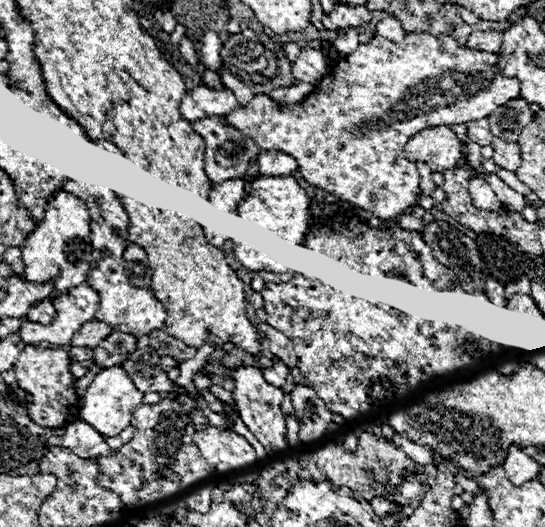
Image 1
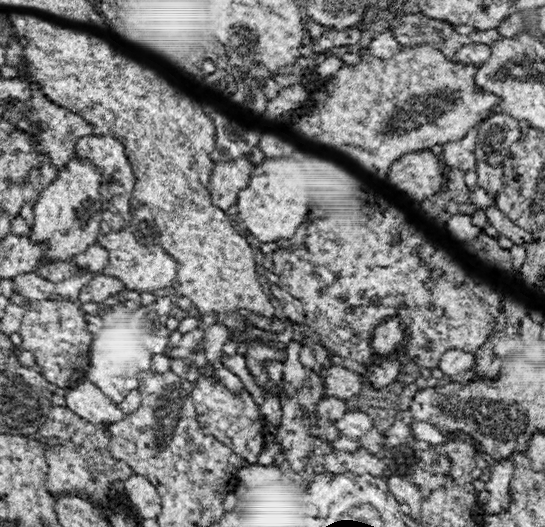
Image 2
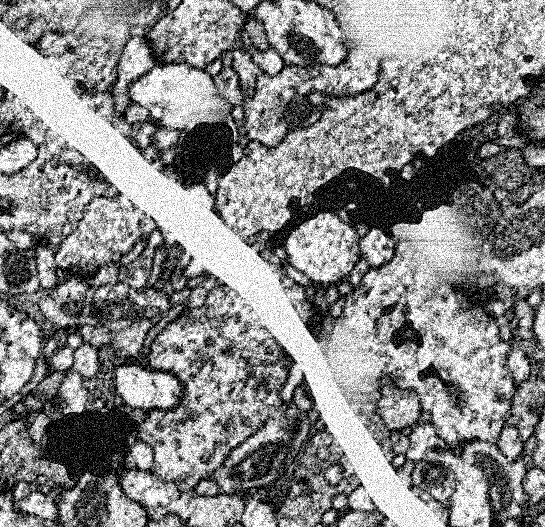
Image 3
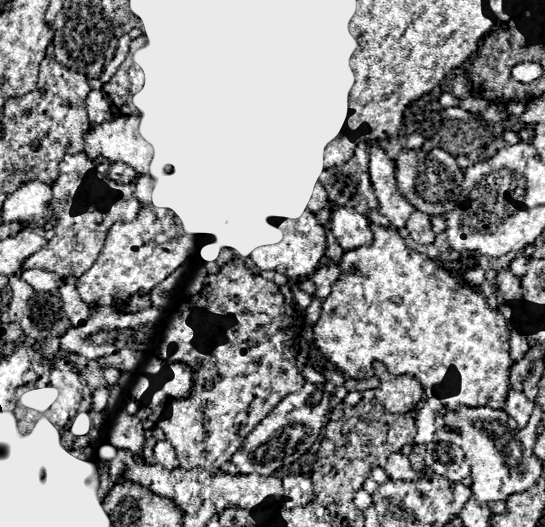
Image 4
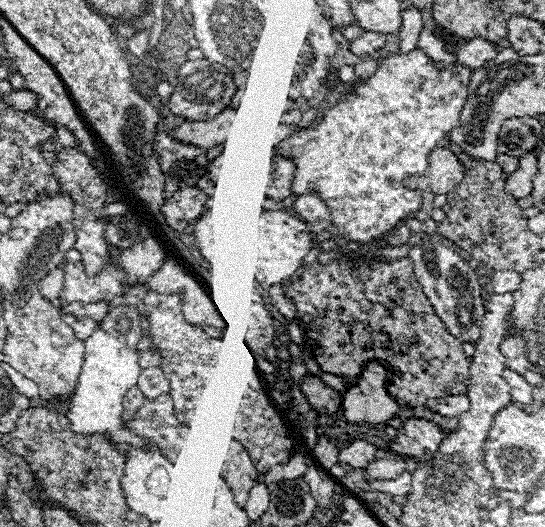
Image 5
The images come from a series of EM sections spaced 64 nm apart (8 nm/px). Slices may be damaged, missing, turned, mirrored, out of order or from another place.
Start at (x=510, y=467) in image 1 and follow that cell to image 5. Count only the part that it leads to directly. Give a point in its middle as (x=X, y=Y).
(x=543, y=499)

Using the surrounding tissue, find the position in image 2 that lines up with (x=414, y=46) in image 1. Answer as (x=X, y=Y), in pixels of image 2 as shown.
(x=402, y=59)

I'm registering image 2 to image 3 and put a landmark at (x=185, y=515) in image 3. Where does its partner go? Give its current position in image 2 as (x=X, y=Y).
(x=521, y=317)

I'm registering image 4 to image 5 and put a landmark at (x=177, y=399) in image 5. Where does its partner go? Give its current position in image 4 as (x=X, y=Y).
(x=131, y=220)

